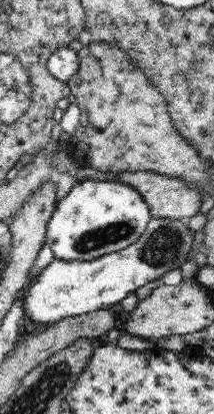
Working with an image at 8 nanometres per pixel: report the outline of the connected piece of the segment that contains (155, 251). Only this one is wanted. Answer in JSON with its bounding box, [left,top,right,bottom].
[22,218,192,328]

